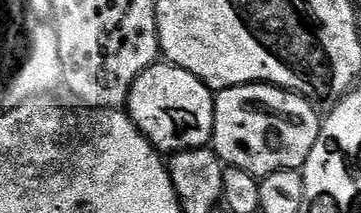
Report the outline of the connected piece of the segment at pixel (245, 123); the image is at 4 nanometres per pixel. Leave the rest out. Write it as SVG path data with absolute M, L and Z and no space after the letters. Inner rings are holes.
M267 82L241 84L238 88L221 88L215 93L214 126L210 148L217 153L223 165L246 170L250 175L263 178L282 170L303 169L310 158L310 150L320 137L321 113L316 113L313 101L298 92L278 88Z

